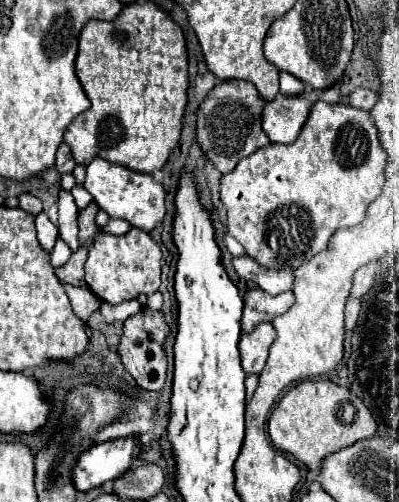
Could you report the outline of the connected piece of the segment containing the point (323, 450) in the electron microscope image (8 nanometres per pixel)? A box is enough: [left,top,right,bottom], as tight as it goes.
[269,381,377,473]

